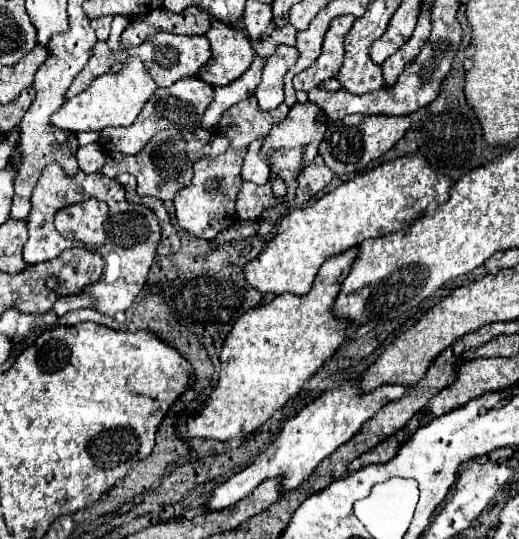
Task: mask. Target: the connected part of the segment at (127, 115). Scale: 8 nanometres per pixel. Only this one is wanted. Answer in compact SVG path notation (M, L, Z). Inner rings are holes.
M129 56L123 72L119 74L103 74L95 78L81 94L73 96L71 100L63 102L61 110L49 118L51 126L71 132L83 132L83 130L101 130L107 126L131 126L131 122L137 118L149 96L155 92L155 82L151 80L149 72L145 70L143 62L139 58Z

